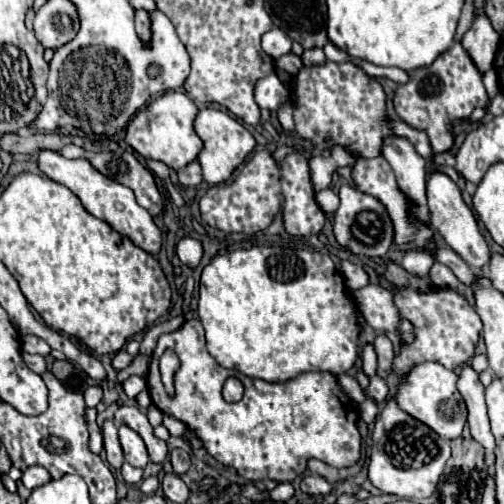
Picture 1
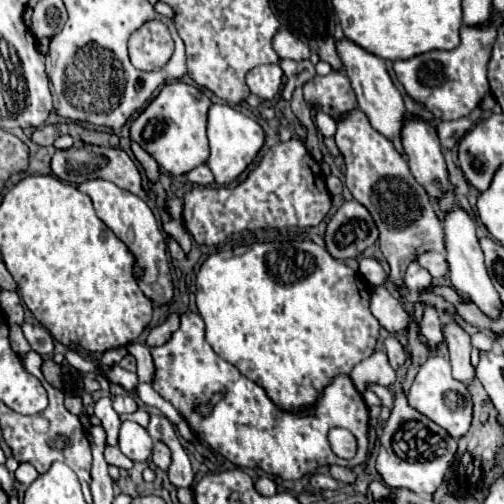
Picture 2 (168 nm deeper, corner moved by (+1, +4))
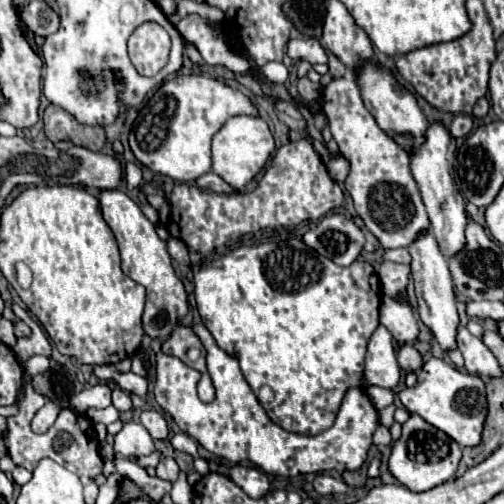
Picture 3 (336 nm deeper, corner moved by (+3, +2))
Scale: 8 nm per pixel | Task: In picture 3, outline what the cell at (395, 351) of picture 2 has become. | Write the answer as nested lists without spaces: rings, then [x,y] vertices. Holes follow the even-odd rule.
[[[412,344],[400,346],[396,358],[398,358],[398,364],[400,364],[400,368],[404,372],[414,372],[414,370],[418,370],[422,366],[422,356]]]

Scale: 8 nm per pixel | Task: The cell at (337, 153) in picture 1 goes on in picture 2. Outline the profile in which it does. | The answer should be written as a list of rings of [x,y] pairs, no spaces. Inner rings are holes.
[[[318,112],[314,116],[314,122],[316,122],[316,128],[322,132],[324,138],[334,136],[334,132],[336,132],[336,120],[332,116],[328,116],[326,112]]]

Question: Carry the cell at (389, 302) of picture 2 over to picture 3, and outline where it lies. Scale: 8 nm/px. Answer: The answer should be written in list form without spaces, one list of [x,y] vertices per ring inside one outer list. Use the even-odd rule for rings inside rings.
[[[388,296],[380,304],[380,324],[390,330],[392,338],[398,344],[414,342],[418,336],[416,314],[412,312],[412,308],[408,304],[388,298]]]

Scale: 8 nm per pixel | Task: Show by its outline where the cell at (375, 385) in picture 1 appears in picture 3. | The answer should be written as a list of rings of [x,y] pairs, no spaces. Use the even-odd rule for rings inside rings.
[[[378,326],[378,330],[368,342],[362,386],[368,388],[368,384],[376,384],[390,390],[400,384],[400,366],[396,362],[392,336],[384,326]]]

